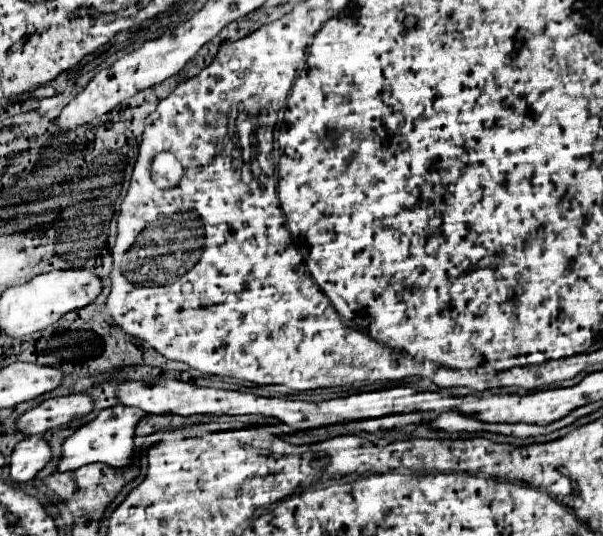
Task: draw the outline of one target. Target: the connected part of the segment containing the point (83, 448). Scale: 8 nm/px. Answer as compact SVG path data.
M123 404L101 410L95 420L79 426L69 438L65 438L65 442L61 446L63 456L59 458L57 472L77 470L77 468L91 464L91 462L103 462L103 464L113 466L113 468L127 466L131 462L131 456L133 456L135 426L143 416L145 416L145 412L141 412L139 408L129 408L129 406L123 406Z

